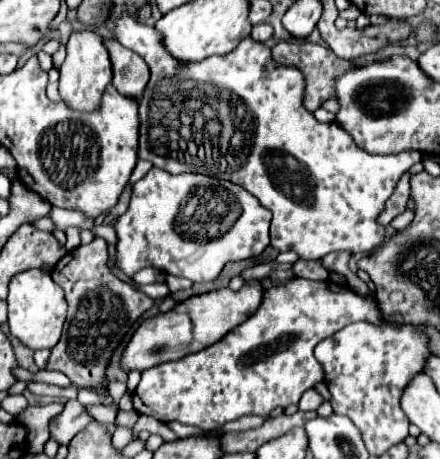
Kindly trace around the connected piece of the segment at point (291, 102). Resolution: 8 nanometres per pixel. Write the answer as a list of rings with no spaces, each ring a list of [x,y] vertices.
[[[122,16],[116,24],[116,38],[122,46],[134,50],[136,54],[140,54],[144,58],[144,62],[150,66],[150,82],[142,94],[140,100],[140,148],[138,148],[138,158],[152,162],[156,168],[168,170],[170,174],[182,174],[182,172],[196,172],[196,174],[206,174],[206,176],[214,176],[220,180],[230,180],[238,186],[242,186],[244,190],[248,190],[250,194],[254,194],[264,208],[268,208],[272,212],[272,226],[270,226],[270,236],[272,236],[272,246],[278,248],[280,252],[286,250],[294,250],[300,258],[304,260],[318,260],[324,258],[326,254],[340,252],[340,250],[348,250],[352,254],[356,252],[374,252],[382,240],[384,240],[384,228],[376,222],[376,216],[382,212],[386,200],[390,198],[398,178],[410,170],[416,162],[422,160],[422,154],[418,154],[418,150],[404,150],[402,154],[368,154],[366,150],[358,148],[356,142],[350,138],[350,134],[346,134],[346,130],[342,130],[342,126],[338,126],[338,122],[332,124],[322,124],[314,118],[312,112],[308,112],[306,108],[302,108],[302,86],[304,86],[304,78],[302,72],[296,66],[282,66],[280,62],[274,62],[272,52],[268,46],[254,42],[252,38],[244,38],[240,42],[240,46],[236,50],[232,50],[226,56],[210,56],[202,62],[178,62],[176,58],[172,58],[164,44],[162,44],[162,34],[156,28],[144,26],[136,20],[132,20],[130,16]]]

